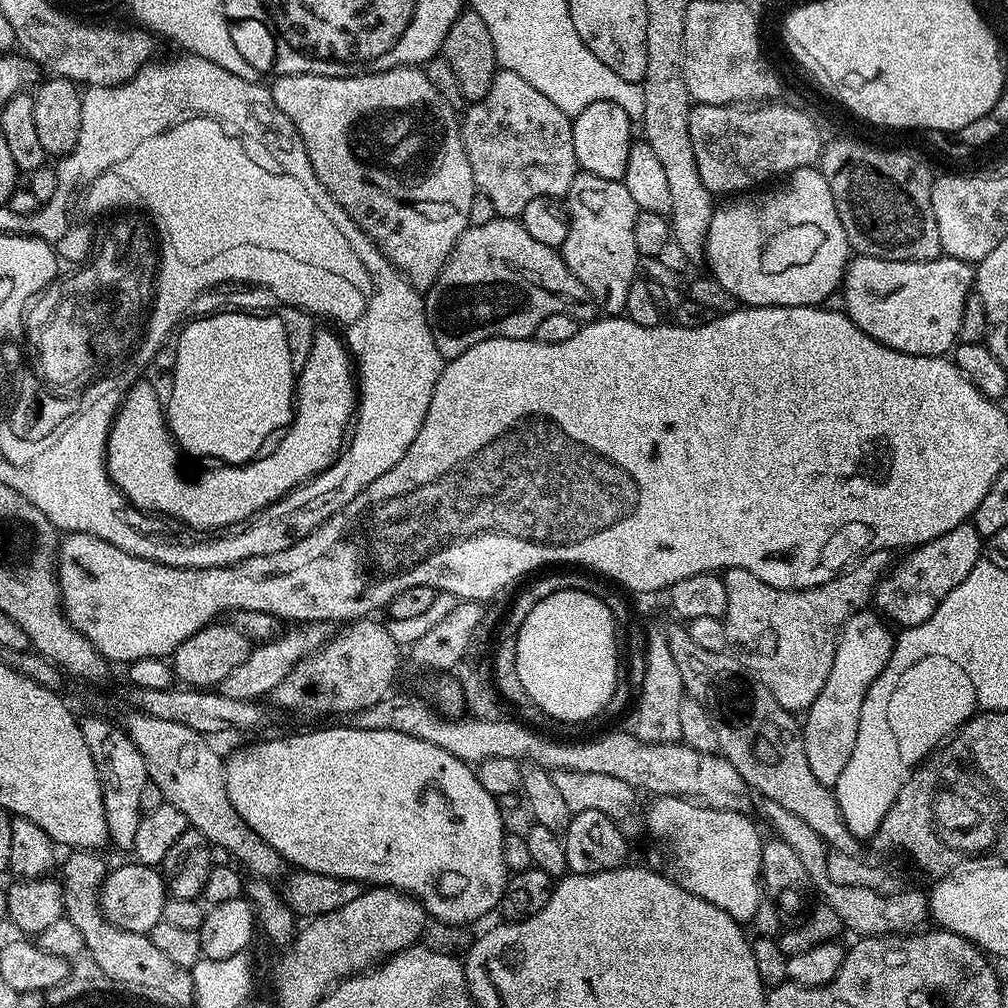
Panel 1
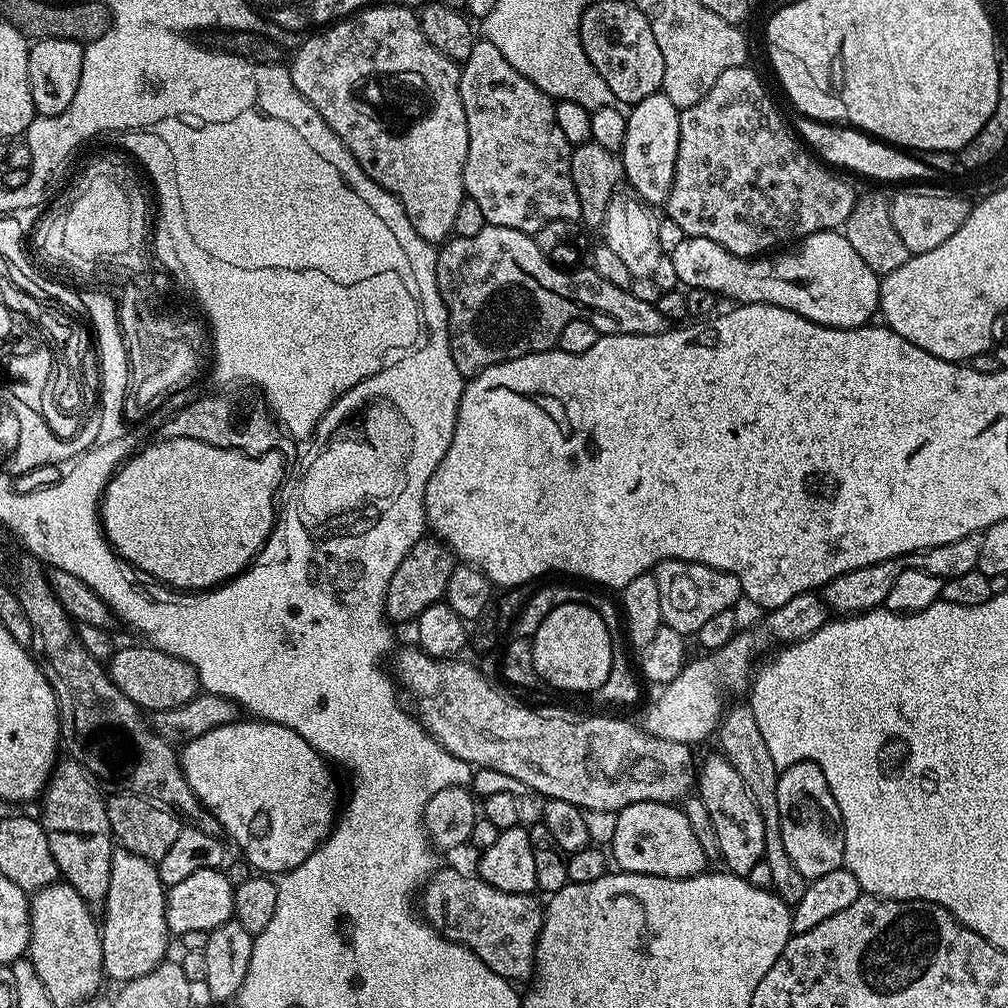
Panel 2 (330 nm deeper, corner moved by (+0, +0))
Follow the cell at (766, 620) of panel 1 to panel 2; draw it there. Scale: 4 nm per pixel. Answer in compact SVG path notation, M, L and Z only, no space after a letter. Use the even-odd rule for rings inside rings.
M980 534L958 538L958 542L946 542L946 546L934 546L926 548L922 552L913 552L910 556L883 560L870 566L862 566L858 570L850 570L824 585L822 589L824 603L836 614L870 612L883 605L886 594L890 594L890 586L894 586L894 578L898 578L898 574L902 574L902 570L920 568L924 572L934 574L942 581L951 582L951 580L958 579L959 576L973 575L976 572L978 550L982 550L982 535Z

